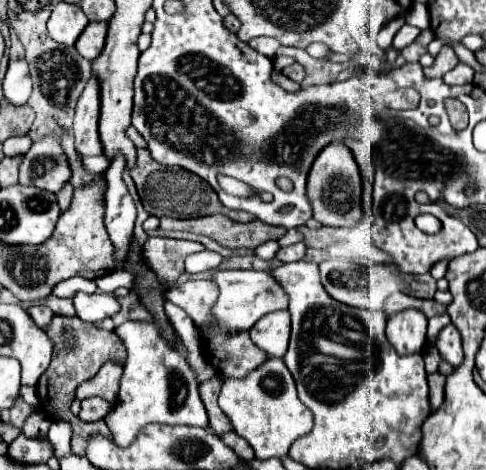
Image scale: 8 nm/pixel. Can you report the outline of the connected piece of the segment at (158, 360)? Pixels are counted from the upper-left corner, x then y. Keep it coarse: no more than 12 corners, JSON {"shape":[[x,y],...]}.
{"shape":[[154,322],[126,348],[106,418],[118,448],[150,422],[208,426],[186,358]]}

